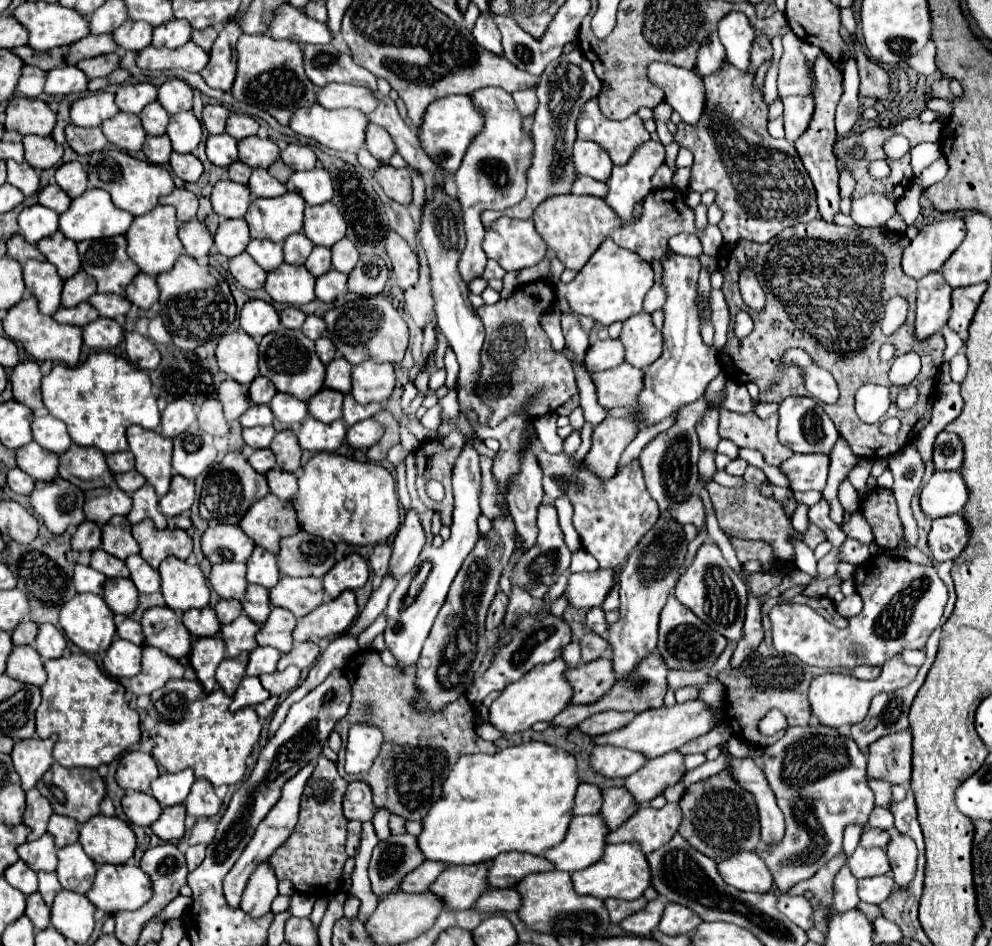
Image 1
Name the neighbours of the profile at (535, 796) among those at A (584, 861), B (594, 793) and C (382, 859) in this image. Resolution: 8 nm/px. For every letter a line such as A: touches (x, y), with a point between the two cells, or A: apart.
A: touches (563, 838)
B: touches (574, 799)
C: touches (420, 848)

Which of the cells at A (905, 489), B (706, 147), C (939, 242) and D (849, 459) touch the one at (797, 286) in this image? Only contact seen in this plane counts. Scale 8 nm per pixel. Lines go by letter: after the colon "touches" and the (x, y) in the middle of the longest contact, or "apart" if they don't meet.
A: touches (901, 449)
B: touches (758, 241)
C: touches (901, 264)
D: touches (849, 447)

